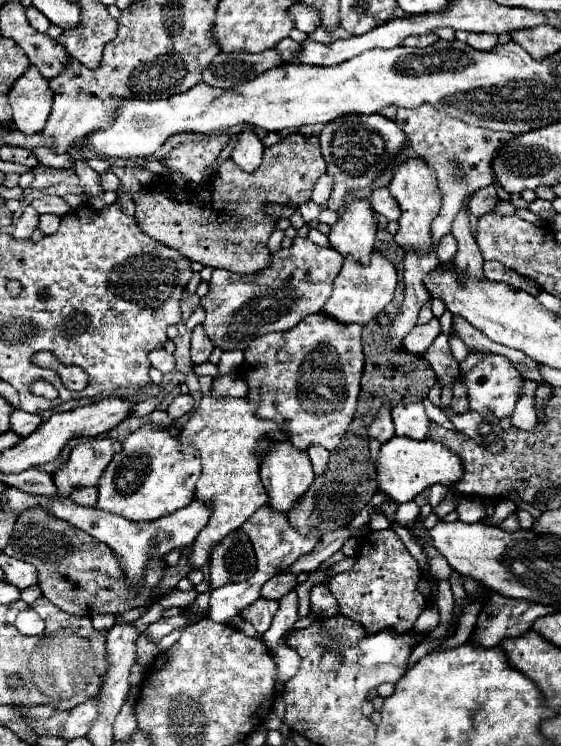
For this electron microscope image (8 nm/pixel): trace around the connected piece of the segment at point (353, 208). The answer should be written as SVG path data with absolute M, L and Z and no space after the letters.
M354 199L346 205L338 223L332 227L328 239L342 255L352 255L360 263L370 261L378 221L368 199Z

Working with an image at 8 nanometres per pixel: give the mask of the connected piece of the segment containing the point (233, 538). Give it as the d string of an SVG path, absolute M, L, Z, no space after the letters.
M234 531L226 535L210 553L210 587L246 581L256 571L256 557L248 535Z

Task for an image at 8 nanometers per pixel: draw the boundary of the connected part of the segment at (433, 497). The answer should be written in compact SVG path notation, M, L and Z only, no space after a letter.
M432 485L432 487L430 487L430 497L428 497L430 507L440 505L442 499L446 497L446 493L448 493L448 487L444 487L444 485Z

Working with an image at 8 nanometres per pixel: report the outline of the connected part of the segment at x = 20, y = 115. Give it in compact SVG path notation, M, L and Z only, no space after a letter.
M30 67L8 93L14 125L26 131L26 135L40 133L50 115L52 99L54 93L48 89L48 79L44 79L36 67Z

